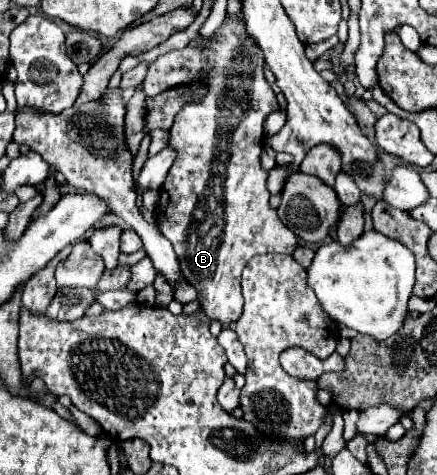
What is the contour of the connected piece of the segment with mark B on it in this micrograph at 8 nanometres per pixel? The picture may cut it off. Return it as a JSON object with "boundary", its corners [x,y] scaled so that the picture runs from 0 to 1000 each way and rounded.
{"boundary":[[[556,42],[515,46],[497,67],[497,88],[474,101],[419,101],[391,105],[364,118],[336,152],[327,189],[336,202],[355,202],[405,177],[432,177],[465,168],[478,181],[478,198],[451,215],[423,223],[387,274],[387,303],[410,320],[396,341],[382,383],[368,392],[368,425],[355,442],[359,476],[368,493],[396,514],[400,535],[414,547],[423,589],[451,606],[455,636],[478,674],[501,674],[510,686],[547,674],[556,657],[551,623],[551,573],[561,556],[602,531],[670,535],[680,522],[680,497],[638,463],[634,446],[616,434],[616,400],[606,392],[611,362],[593,345],[602,316],[602,253],[616,236],[638,232],[629,194],[602,160],[602,109],[561,67]]]}

